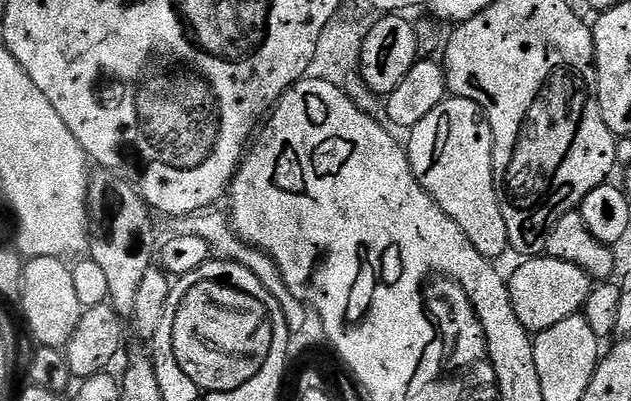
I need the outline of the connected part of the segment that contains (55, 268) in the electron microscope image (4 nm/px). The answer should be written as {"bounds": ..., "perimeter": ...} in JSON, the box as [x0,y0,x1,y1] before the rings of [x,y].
{"bounds":[20,258,84,348],"perimeter":[[[31,258],[23,265],[20,306],[26,326],[39,347],[65,348],[68,340],[72,340],[84,309],[74,288],[70,266],[62,258]]]}

